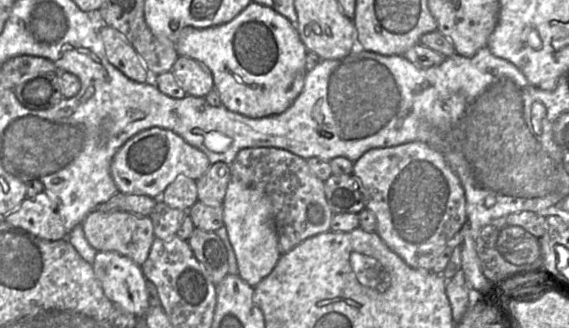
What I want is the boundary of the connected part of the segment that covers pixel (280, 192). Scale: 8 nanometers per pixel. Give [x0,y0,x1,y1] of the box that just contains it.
[230,147,334,254]

